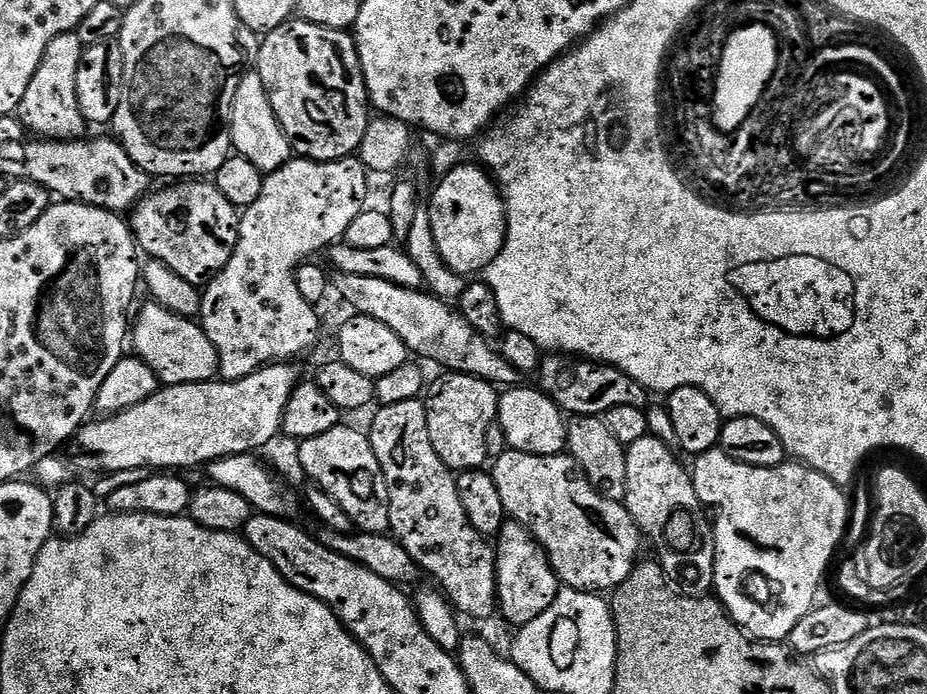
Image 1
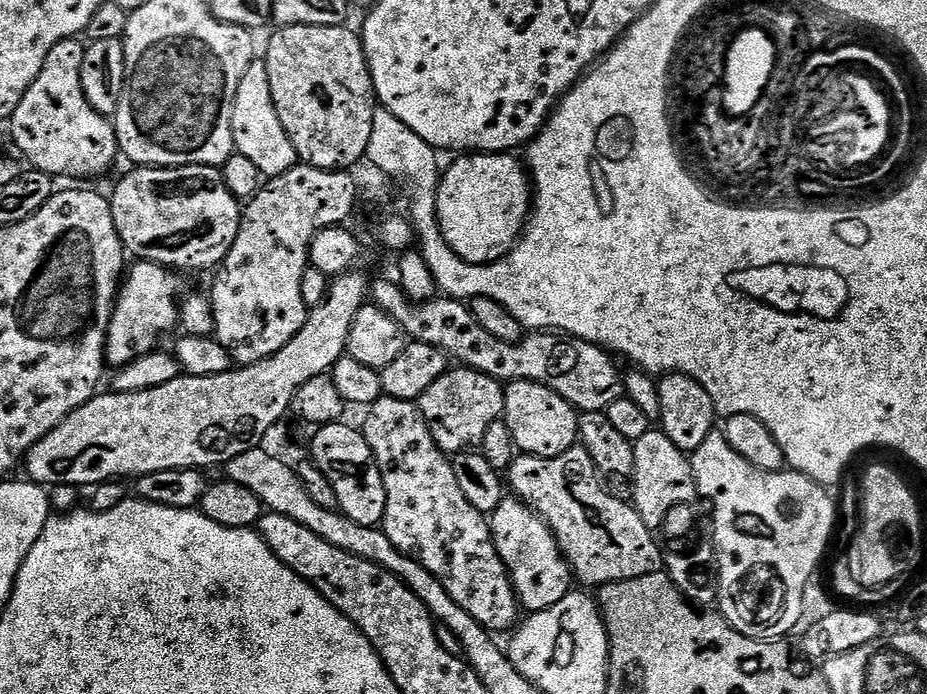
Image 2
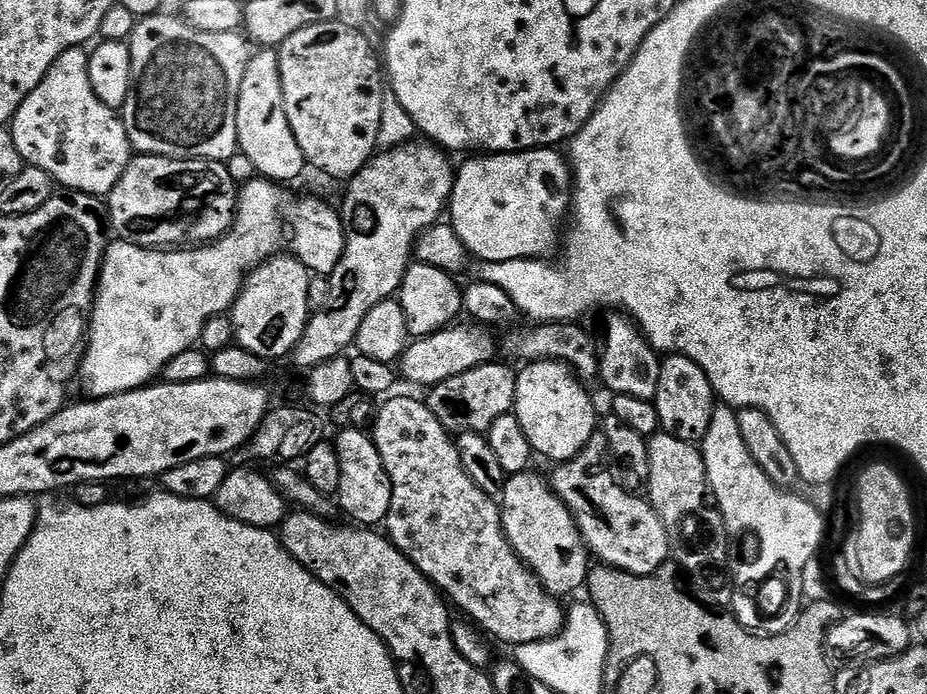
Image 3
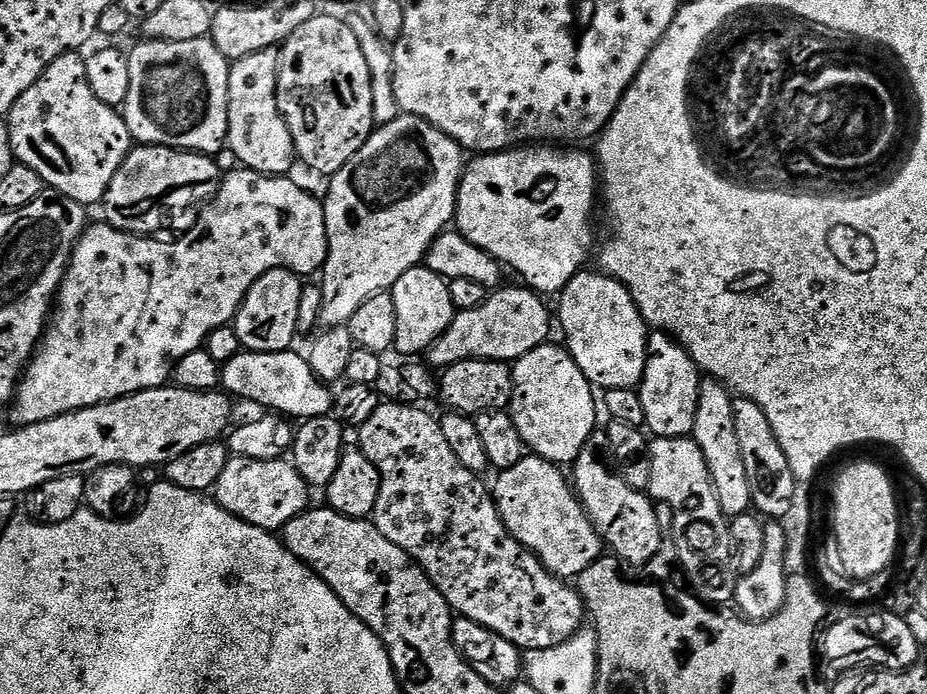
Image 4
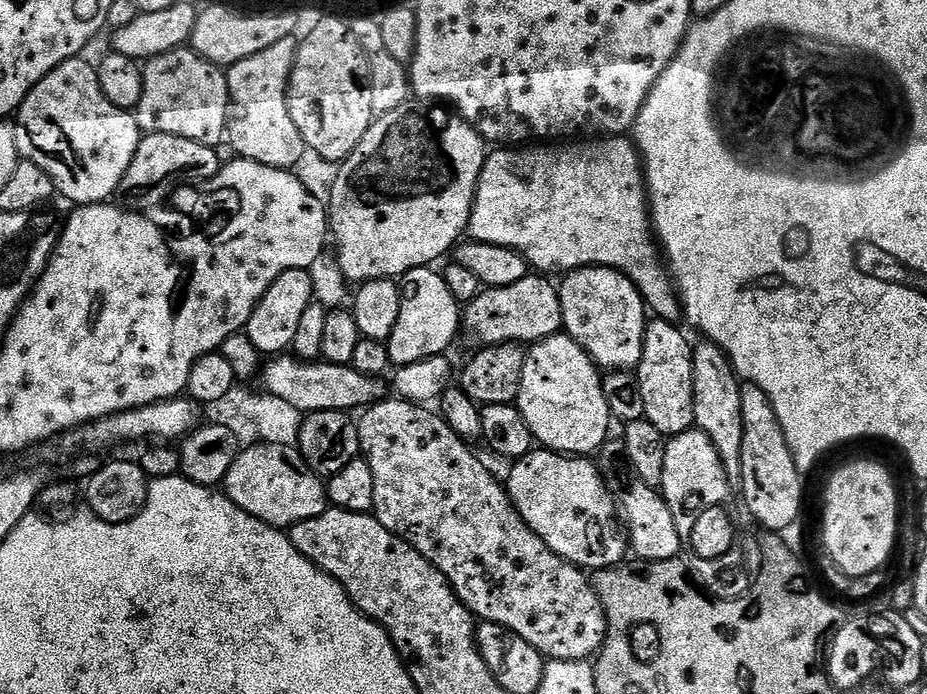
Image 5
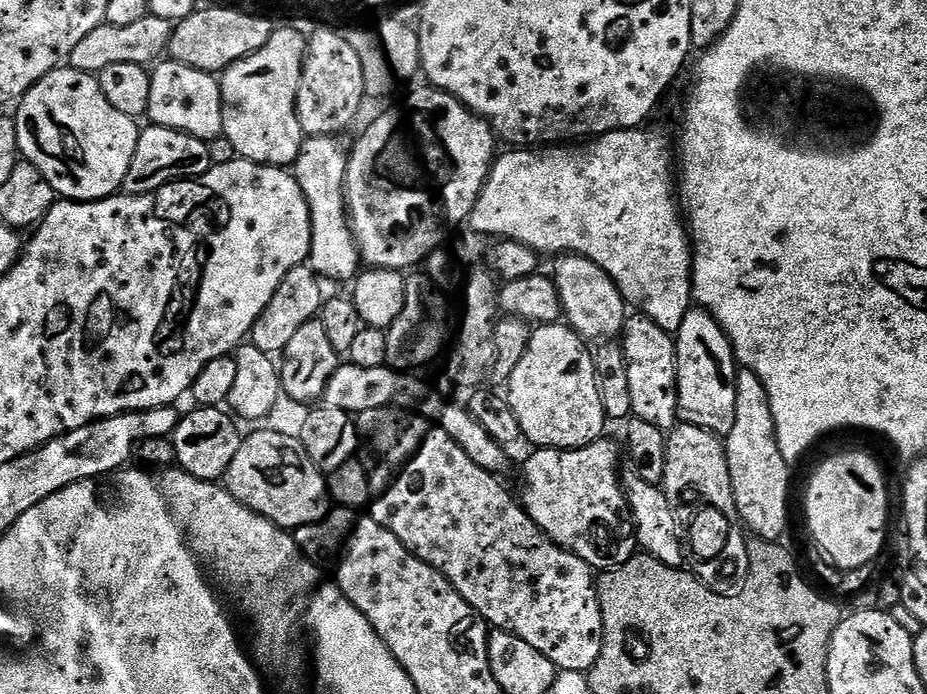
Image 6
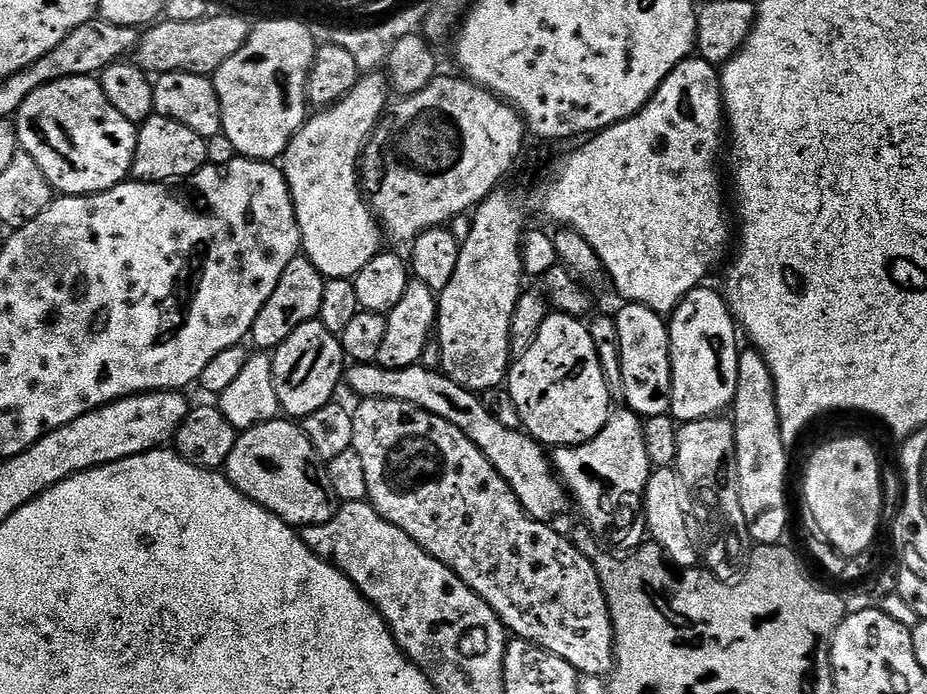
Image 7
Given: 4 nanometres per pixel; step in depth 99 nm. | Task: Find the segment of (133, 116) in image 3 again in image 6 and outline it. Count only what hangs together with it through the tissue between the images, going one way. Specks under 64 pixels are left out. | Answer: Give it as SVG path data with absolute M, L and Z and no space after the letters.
M168 58L151 69L150 102L147 119L158 126L182 130L200 140L211 141L224 131L224 102L220 99L220 81L213 73L194 70Z

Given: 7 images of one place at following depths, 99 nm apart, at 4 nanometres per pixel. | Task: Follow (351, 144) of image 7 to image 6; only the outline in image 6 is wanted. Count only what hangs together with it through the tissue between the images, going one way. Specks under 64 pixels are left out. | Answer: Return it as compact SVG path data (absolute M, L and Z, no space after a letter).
M335 135L307 137L296 159L294 175L310 210L312 241L307 263L325 281L351 281L361 271L362 261L352 236L352 225L348 222L348 210L344 207L344 179L349 149L336 139L340 138Z

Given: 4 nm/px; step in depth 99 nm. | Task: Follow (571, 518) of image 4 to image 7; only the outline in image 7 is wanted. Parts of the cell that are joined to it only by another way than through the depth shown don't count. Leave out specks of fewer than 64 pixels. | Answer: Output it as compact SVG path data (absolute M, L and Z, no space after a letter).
M631 410L623 411L613 411L608 417L604 429L593 440L587 440L585 444L575 446L557 447L551 453L550 459L557 477L570 493L575 507L576 504L580 507L580 512L584 515L581 516L583 523L587 524L593 537L599 538L609 549L626 553L631 552L634 548L639 548L646 540L642 501L648 480L652 477L654 465L650 462L648 440L644 436L644 420Z

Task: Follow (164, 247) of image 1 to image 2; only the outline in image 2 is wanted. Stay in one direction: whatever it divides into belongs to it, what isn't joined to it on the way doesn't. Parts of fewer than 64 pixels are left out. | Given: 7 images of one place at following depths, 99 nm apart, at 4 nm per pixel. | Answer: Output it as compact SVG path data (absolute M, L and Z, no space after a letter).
M191 164L190 166L178 166L177 168L153 168L151 166L136 166L131 169L116 184L116 189L110 192L110 203L114 214L114 226L118 230L118 238L123 242L129 253L136 255L137 261L148 260L152 264L163 264L164 267L184 272L204 272L207 268L219 269L224 259L230 254L234 246L234 238L238 238L238 230L242 219L242 204L231 193L224 181L224 173L220 168L211 168L208 164Z

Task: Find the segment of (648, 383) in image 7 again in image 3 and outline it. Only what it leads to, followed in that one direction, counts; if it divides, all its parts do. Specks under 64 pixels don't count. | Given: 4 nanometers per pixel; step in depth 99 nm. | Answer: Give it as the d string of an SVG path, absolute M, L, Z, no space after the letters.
M668 354L661 359L654 403L663 431L687 444L703 441L710 426L714 393L704 371L694 362L690 362L690 358Z

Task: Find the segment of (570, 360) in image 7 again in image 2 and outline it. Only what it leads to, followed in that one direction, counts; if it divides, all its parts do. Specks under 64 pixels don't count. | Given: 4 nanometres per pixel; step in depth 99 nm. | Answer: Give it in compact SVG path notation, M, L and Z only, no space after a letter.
M513 380L504 389L503 421L508 424L515 447L525 456L541 456L549 460L577 447L580 416L566 398L545 384L529 380Z

